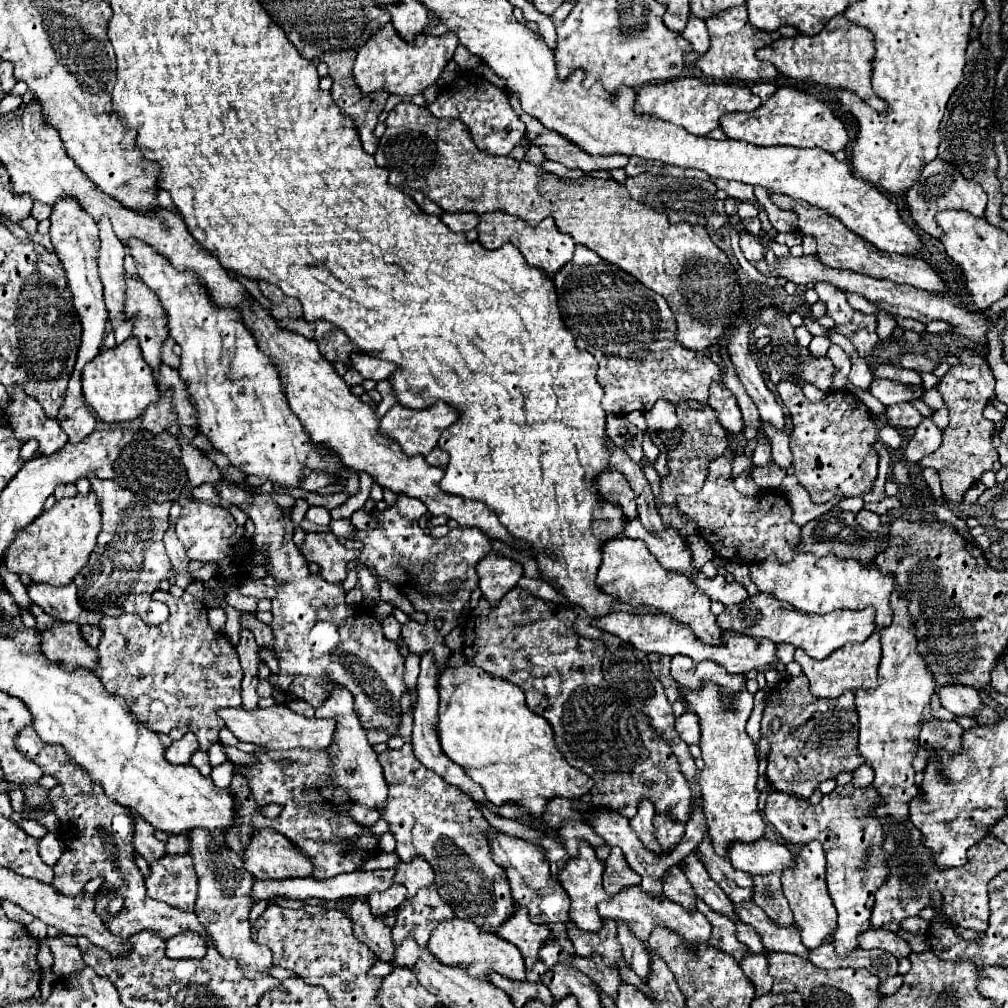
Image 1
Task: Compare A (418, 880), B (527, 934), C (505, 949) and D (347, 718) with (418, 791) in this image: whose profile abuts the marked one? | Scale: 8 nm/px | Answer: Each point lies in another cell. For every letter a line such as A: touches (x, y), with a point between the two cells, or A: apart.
A: touches (424, 860)
B: touches (506, 919)
C: touches (475, 923)
D: touches (385, 781)

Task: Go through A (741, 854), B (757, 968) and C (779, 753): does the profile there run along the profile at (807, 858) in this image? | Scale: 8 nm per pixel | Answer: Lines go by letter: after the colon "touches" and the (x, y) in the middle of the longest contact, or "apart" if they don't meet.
A: touches (792, 863)
B: apart
C: apart

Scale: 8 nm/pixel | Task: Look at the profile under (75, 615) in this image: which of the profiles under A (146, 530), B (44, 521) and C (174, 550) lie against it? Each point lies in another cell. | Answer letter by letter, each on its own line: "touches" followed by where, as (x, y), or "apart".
A: touches (78, 598)
B: touches (50, 584)
C: apart

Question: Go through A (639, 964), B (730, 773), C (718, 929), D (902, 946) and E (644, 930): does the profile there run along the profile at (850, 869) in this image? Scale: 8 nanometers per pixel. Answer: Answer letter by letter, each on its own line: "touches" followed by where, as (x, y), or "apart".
A: apart
B: touches (764, 818)
C: apart
D: touches (859, 934)
E: apart

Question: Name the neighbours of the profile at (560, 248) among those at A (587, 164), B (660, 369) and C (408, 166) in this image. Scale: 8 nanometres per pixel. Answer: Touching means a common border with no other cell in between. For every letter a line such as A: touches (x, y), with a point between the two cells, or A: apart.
A: apart
B: touches (567, 262)
C: touches (535, 224)

